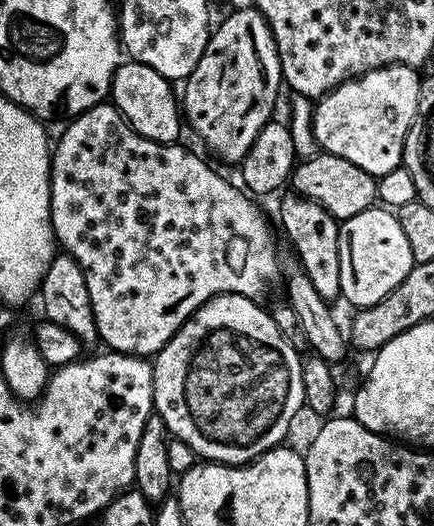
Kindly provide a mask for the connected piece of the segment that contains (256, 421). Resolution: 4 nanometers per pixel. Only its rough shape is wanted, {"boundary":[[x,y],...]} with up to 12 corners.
{"boundary":[[209,298],[153,359],[199,459],[283,445],[302,358],[269,309]]}

